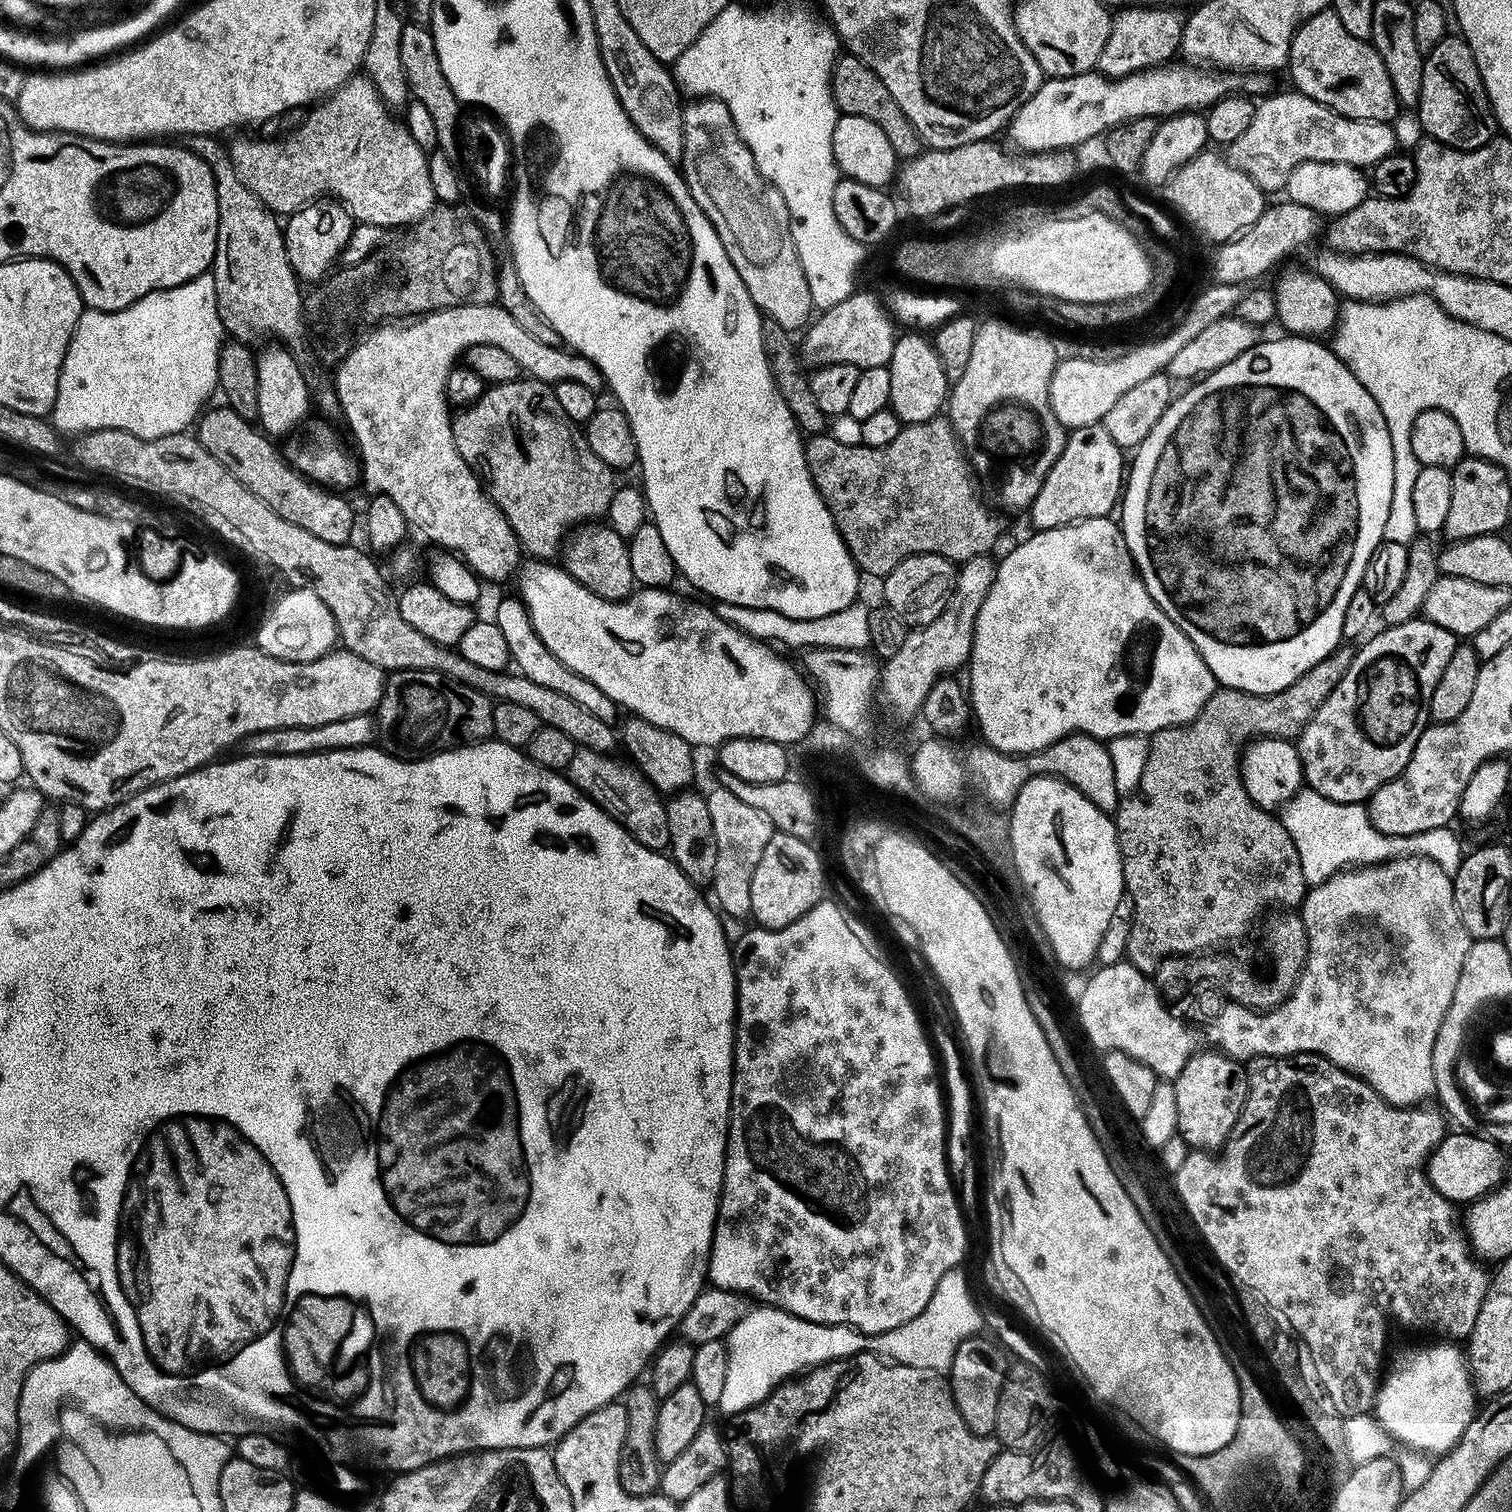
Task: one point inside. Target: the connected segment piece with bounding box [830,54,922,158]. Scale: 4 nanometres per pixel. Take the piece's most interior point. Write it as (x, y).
(857, 91)

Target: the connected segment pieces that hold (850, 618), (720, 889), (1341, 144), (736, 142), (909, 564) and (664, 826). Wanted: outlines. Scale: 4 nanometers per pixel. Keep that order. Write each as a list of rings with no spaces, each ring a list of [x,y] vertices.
[[[723,602],[717,603],[715,609],[723,620],[735,626],[744,635],[771,642],[773,645],[785,644],[788,648],[804,648],[803,650],[837,648],[851,652],[867,649],[870,645],[872,608],[863,602],[846,606],[846,610],[834,610],[834,614],[826,614],[822,618],[786,618],[786,614],[778,614],[774,610],[747,608]]]
[[[716,786],[713,792],[707,793],[710,806],[710,822],[714,822],[714,840],[718,846],[718,866],[710,885],[710,891],[716,895],[715,903],[725,917],[733,916],[740,920],[751,917],[750,882],[754,882],[754,869],[762,858],[762,850],[766,850],[766,842],[770,842],[774,831],[770,818],[762,814],[762,810],[754,810],[754,806],[746,806],[742,798],[730,794],[722,786]]]
[[[1287,90],[1277,100],[1256,104],[1256,113],[1249,128],[1238,142],[1227,145],[1226,155],[1241,168],[1259,188],[1272,194],[1285,187],[1293,168],[1306,162],[1348,164],[1351,168],[1367,169],[1397,151],[1396,136],[1387,127],[1366,120],[1347,120],[1326,106]]]
[[[700,98],[683,109],[684,114],[684,159],[682,175],[694,202],[706,214],[706,218],[714,226],[718,238],[722,238],[722,246],[726,246],[726,254],[738,270],[738,278],[746,286],[750,298],[767,319],[778,322],[790,333],[796,328],[803,329],[809,323],[814,312],[812,303],[812,287],[806,282],[806,274],[800,265],[800,259],[792,237],[792,219],[786,210],[786,202],[774,185],[765,180],[758,170],[752,152],[740,140],[738,130],[730,118],[730,110],[720,100]]]
[[[933,552],[911,556],[898,562],[898,566],[894,566],[894,570],[890,570],[890,574],[883,577],[883,603],[890,610],[894,610],[894,614],[898,614],[898,618],[902,618],[904,624],[909,626],[929,624],[953,603],[957,575],[957,565],[947,560],[945,556]]]
[[[577,747],[574,762],[570,762],[566,775],[579,792],[589,796],[600,808],[605,808],[634,839],[642,842],[642,846],[667,849],[670,845],[670,822],[661,793],[639,768],[628,762],[623,764],[614,757],[616,756],[596,752],[594,749]]]

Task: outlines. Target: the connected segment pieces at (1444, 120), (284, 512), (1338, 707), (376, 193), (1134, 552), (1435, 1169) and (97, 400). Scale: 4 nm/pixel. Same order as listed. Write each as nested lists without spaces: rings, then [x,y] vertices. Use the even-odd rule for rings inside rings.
[[[1449,34],[1424,57],[1422,66],[1422,94],[1414,109],[1420,115],[1425,137],[1451,148],[1469,152],[1488,144],[1498,132],[1492,103],[1482,82],[1482,74],[1474,62],[1470,46],[1459,34]]]
[[[209,407],[198,420],[200,445],[211,456],[218,458],[218,462],[222,462],[222,466],[226,466],[226,470],[230,470],[230,474],[238,478],[238,482],[246,485],[260,500],[265,500],[272,507],[272,511],[281,518],[291,520],[302,531],[322,538],[322,542],[347,544],[353,539],[352,527],[355,524],[357,527],[358,512],[352,509],[351,502],[344,497],[347,495],[313,484],[307,476],[301,476],[284,459],[281,449],[277,445],[275,448],[272,445],[275,443],[263,431],[243,420],[233,408],[211,408]]]
[[[1417,618],[1405,624],[1394,624],[1381,627],[1377,636],[1369,635],[1363,641],[1364,645],[1355,649],[1350,662],[1350,676],[1342,678],[1338,686],[1318,706],[1318,710],[1304,725],[1298,737],[1300,749],[1300,761],[1304,771],[1304,784],[1322,798],[1331,800],[1333,804],[1364,804],[1372,799],[1372,793],[1377,792],[1382,785],[1390,782],[1410,762],[1410,754],[1406,754],[1406,742],[1404,746],[1398,746],[1398,754],[1382,754],[1380,748],[1370,746],[1368,742],[1354,738],[1354,726],[1352,726],[1352,674],[1358,674],[1364,664],[1368,664],[1374,656],[1384,652],[1412,652],[1410,646],[1417,648],[1430,648],[1436,650],[1440,643],[1455,643],[1456,638],[1450,630],[1438,626],[1434,622],[1423,618]]]
[[[363,74],[353,76],[349,83],[343,84],[341,88],[337,88],[327,98],[321,99],[312,110],[313,112],[289,136],[284,136],[281,140],[236,140],[233,144],[230,144],[230,155],[234,166],[238,170],[238,178],[242,178],[242,182],[246,182],[246,186],[250,186],[250,190],[254,190],[254,194],[258,194],[258,198],[268,207],[270,212],[277,214],[299,212],[307,204],[329,196],[339,200],[351,212],[353,221],[399,229],[401,227],[400,224],[404,224],[403,226],[411,226],[432,211],[434,205],[437,203],[437,198],[435,196],[434,186],[430,182],[428,156],[420,149],[418,142],[414,142],[414,138],[408,132],[407,127],[397,117],[396,121],[388,113],[388,108],[384,105],[384,100],[380,97],[379,90]]]
[[[1280,334],[1277,340],[1261,339],[1250,350],[1238,354],[1226,366],[1207,373],[1184,393],[1177,395],[1168,409],[1154,422],[1154,430],[1134,449],[1126,487],[1119,505],[1118,523],[1124,531],[1124,541],[1132,561],[1144,580],[1150,598],[1183,630],[1186,638],[1200,651],[1206,666],[1214,674],[1217,685],[1242,690],[1259,696],[1269,696],[1286,690],[1302,674],[1318,662],[1331,656],[1341,647],[1343,618],[1356,592],[1361,591],[1366,566],[1381,547],[1383,526],[1390,513],[1394,494],[1394,453],[1391,449],[1390,430],[1378,402],[1370,398],[1366,386],[1349,370],[1335,351],[1316,338]]]
[[[1452,1130],[1445,1135],[1439,1146],[1433,1148],[1426,1171],[1428,1181],[1453,1205],[1464,1206],[1492,1191],[1506,1175],[1504,1169],[1505,1149],[1487,1135],[1472,1136],[1468,1130]]]
[[[211,274],[194,278],[177,288],[161,288],[146,294],[129,308],[117,312],[85,310],[80,315],[62,362],[58,394],[50,420],[64,434],[113,428],[126,430],[143,440],[157,440],[170,434],[188,432],[209,403],[207,400],[211,398],[212,391],[217,391],[220,349],[225,340],[226,333],[220,324],[216,287]]]

